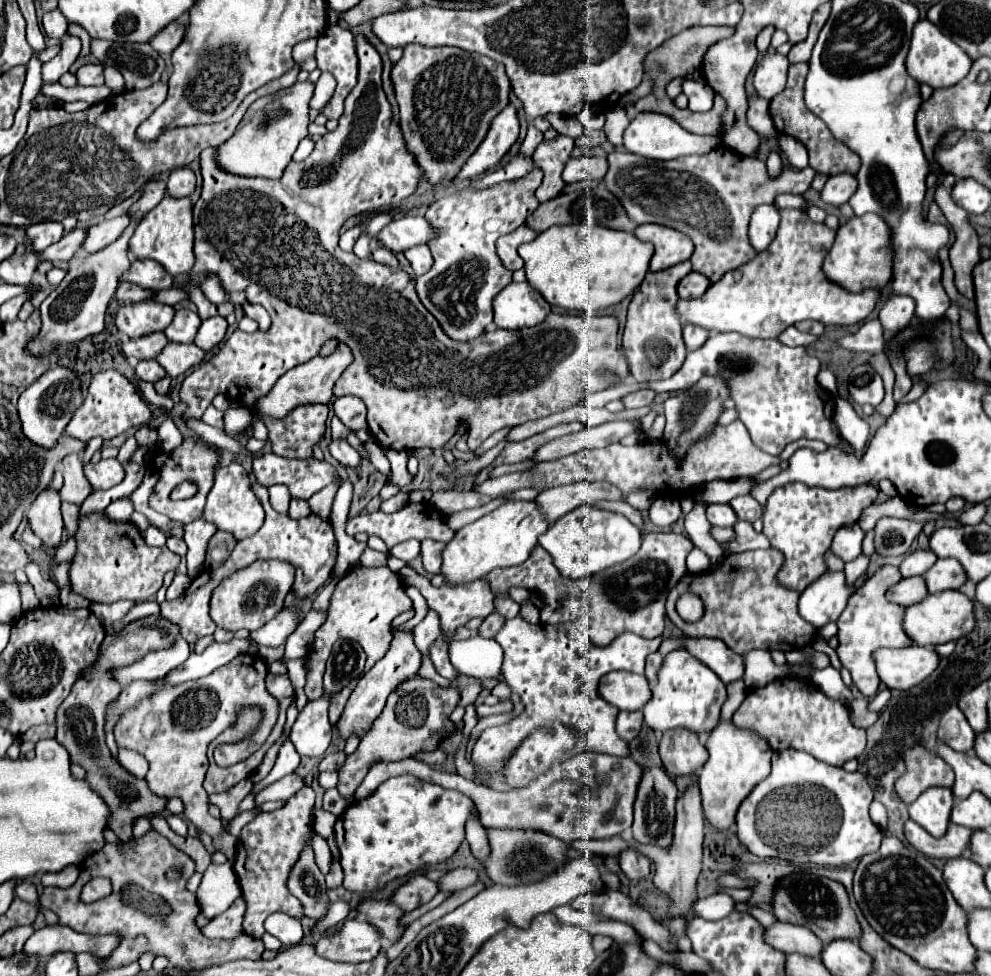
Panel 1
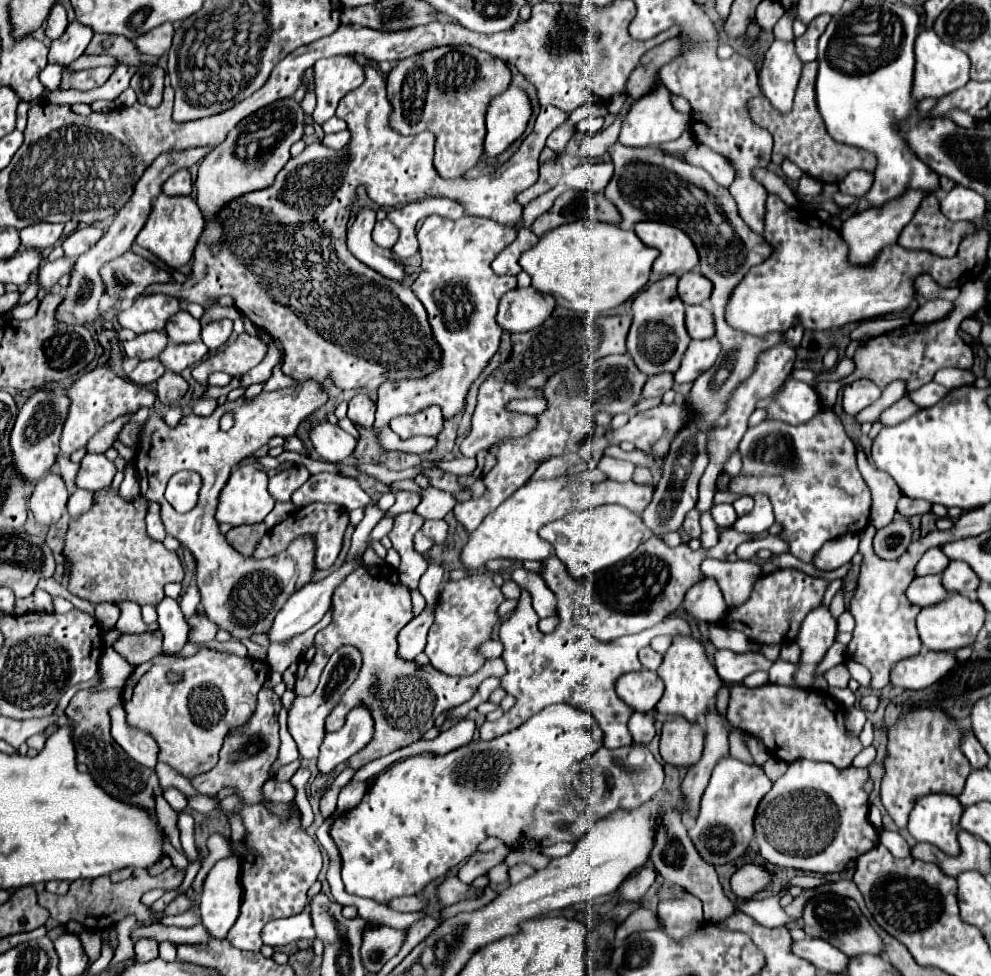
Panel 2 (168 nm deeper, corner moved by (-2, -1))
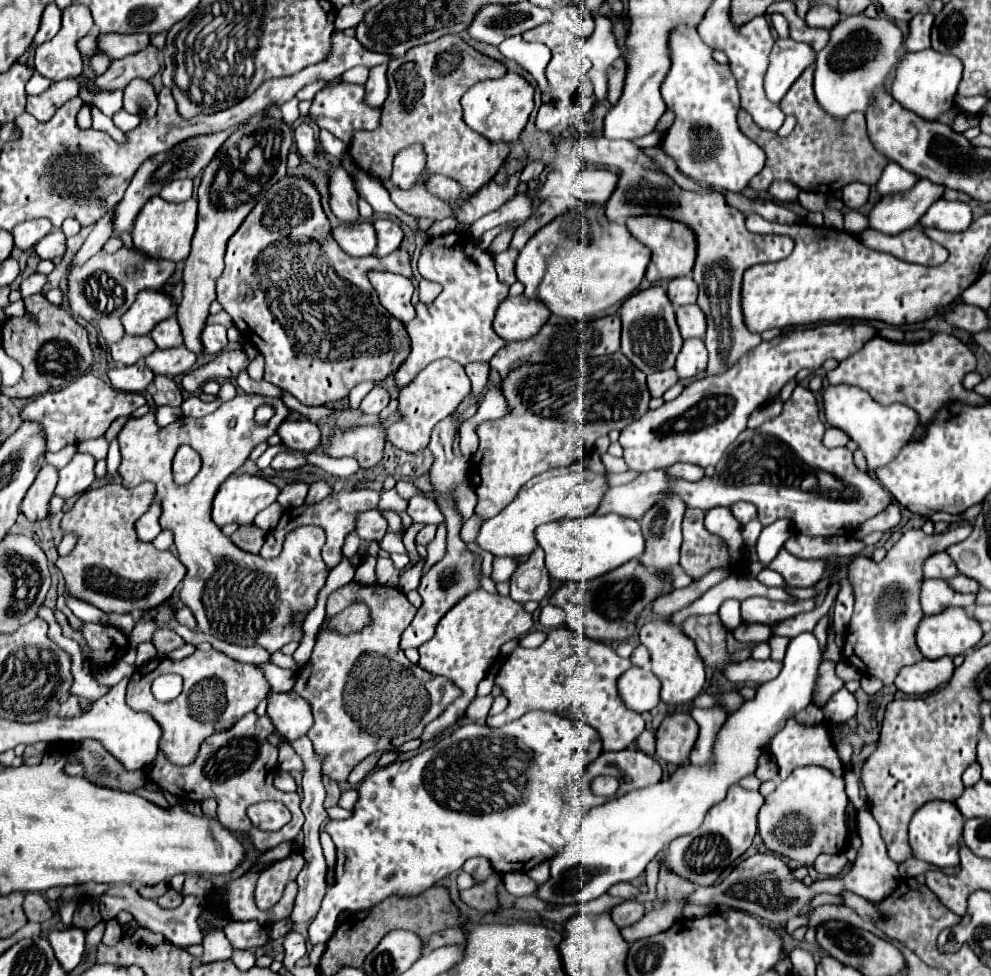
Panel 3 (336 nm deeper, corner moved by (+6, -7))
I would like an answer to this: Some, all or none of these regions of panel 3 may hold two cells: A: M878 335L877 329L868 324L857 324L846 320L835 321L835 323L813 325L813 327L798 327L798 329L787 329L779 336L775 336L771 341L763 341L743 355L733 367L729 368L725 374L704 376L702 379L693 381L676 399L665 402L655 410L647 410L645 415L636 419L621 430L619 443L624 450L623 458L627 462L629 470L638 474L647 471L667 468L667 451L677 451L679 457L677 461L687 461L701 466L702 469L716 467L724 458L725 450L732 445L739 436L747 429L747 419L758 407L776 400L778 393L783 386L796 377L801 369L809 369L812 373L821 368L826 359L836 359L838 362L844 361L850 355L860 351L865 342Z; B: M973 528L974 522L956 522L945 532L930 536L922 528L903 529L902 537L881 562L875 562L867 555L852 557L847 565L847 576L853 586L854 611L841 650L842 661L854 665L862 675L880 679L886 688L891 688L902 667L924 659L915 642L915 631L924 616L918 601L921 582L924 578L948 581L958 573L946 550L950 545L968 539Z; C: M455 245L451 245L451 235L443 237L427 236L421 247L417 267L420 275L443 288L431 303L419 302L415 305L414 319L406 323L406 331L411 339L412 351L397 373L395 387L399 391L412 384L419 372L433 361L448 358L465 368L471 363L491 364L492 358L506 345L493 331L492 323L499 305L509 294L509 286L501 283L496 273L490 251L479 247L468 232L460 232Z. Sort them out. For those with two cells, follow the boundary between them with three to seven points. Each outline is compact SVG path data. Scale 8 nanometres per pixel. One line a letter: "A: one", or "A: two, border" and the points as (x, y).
A: one
B: two, border (945, 552), (933, 552), (921, 564), (921, 574), (924, 577)
C: one

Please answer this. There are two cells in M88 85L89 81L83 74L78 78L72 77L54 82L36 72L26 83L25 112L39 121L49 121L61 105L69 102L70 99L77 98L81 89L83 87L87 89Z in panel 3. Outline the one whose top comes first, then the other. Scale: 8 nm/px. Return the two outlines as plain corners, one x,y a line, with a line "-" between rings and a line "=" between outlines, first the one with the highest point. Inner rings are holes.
36,72
31,76
29,82
26,83
26,94
27,96
35,96
37,94
44,93
48,87
51,87
54,81
47,77
43,77
39,72
=
82,75
63,79
51,84
44,93
27,96
25,112
39,121
49,121
55,111
70,99
77,98
83,87
87,89
89,81

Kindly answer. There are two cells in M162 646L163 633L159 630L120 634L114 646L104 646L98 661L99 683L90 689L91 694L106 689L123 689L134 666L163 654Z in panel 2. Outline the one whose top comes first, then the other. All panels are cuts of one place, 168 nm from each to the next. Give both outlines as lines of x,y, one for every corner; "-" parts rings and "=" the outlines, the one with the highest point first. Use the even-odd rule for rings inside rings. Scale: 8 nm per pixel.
147,630
141,633
120,634
114,642
114,649
131,665
141,665
163,654
163,633
=
105,645
102,657
98,661
99,683
90,689
91,694
97,694
106,689
123,689
133,669
134,665
127,662
121,654
117,654
114,646

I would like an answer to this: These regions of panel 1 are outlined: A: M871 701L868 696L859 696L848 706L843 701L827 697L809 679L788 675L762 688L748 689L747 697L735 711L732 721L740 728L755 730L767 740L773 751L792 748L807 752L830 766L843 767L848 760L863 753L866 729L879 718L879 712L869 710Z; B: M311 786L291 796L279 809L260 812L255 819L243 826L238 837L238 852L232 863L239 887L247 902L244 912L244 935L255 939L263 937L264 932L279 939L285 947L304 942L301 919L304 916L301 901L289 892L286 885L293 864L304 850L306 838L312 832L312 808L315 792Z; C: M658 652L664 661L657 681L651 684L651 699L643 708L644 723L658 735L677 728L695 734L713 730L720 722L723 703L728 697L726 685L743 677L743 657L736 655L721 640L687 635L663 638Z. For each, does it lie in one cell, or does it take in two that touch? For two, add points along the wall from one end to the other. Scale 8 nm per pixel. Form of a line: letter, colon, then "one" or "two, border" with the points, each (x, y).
A: two, border (849, 706), (852, 722), (856, 726), (865, 729)
B: two, border (299, 920), (286, 912), (276, 911), (264, 920), (263, 927), (265, 930)
C: two, border (664, 657), (673, 649), (686, 649), (704, 663), (725, 685)

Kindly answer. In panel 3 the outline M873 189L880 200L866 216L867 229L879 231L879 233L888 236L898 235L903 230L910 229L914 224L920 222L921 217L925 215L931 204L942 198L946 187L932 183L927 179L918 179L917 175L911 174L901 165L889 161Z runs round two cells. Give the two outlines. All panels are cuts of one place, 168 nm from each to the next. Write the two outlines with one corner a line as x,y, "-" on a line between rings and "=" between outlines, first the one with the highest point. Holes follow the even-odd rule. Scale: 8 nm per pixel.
889,161
873,189
875,189
879,197
897,194
902,191
909,191
916,185
917,181
919,181
917,175
911,174
903,169
901,165
=
919,179
909,191
880,196
866,216
867,229
885,235
898,235
920,222
931,204
942,198
946,187

